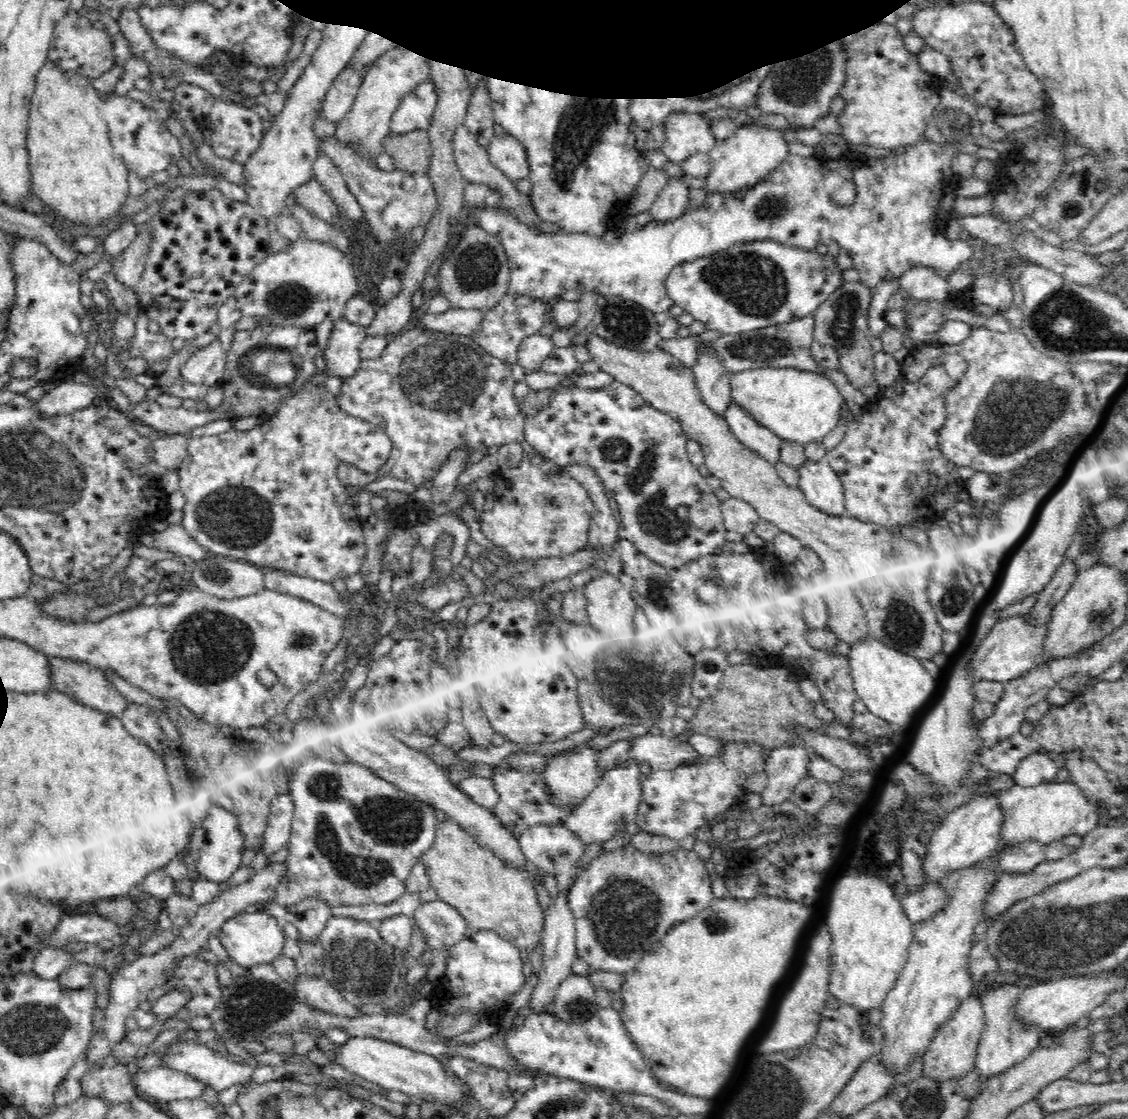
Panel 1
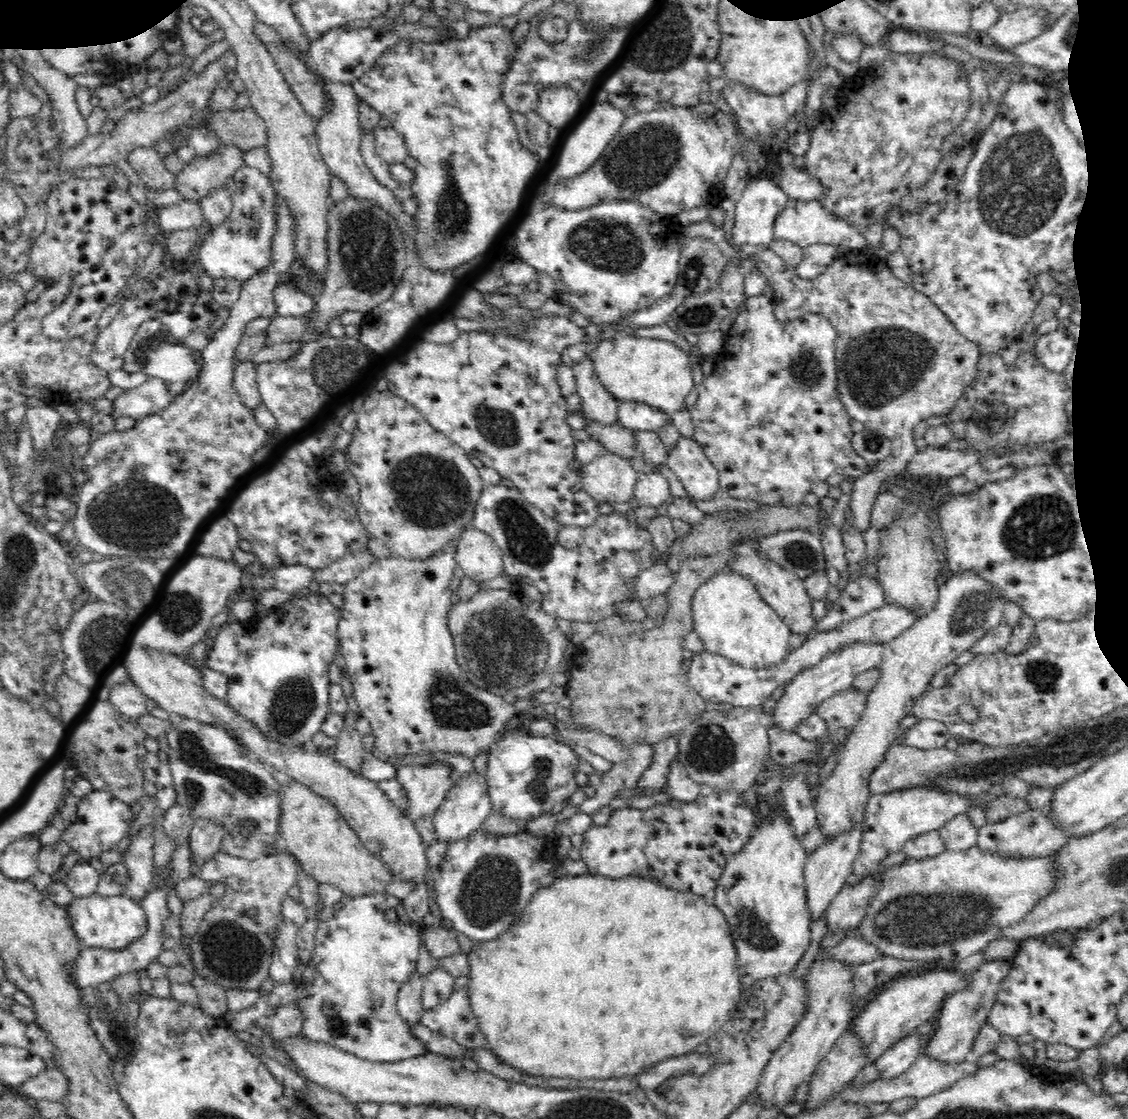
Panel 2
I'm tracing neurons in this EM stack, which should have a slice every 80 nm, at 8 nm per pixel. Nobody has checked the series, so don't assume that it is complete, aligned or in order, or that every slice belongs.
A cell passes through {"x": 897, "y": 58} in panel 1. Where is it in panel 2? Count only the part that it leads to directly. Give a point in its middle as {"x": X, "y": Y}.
{"x": 762, "y": 45}

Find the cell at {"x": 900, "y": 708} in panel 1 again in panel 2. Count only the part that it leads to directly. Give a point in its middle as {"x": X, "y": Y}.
{"x": 732, "y": 620}

